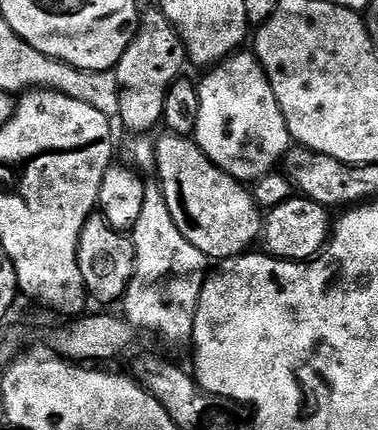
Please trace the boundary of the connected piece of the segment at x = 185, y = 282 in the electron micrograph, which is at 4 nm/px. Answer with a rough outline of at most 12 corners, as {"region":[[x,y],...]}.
{"region":[[145,185],[121,299],[136,331],[190,343],[209,259]]}

